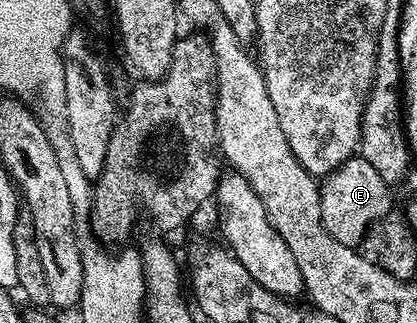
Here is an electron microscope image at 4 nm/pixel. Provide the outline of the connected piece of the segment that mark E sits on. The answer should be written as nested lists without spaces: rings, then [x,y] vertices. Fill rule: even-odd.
[[[360,155],[349,157],[339,169],[326,174],[320,185],[320,211],[326,230],[340,243],[351,247],[362,244],[362,237],[377,217],[390,208],[390,193],[380,174]]]

